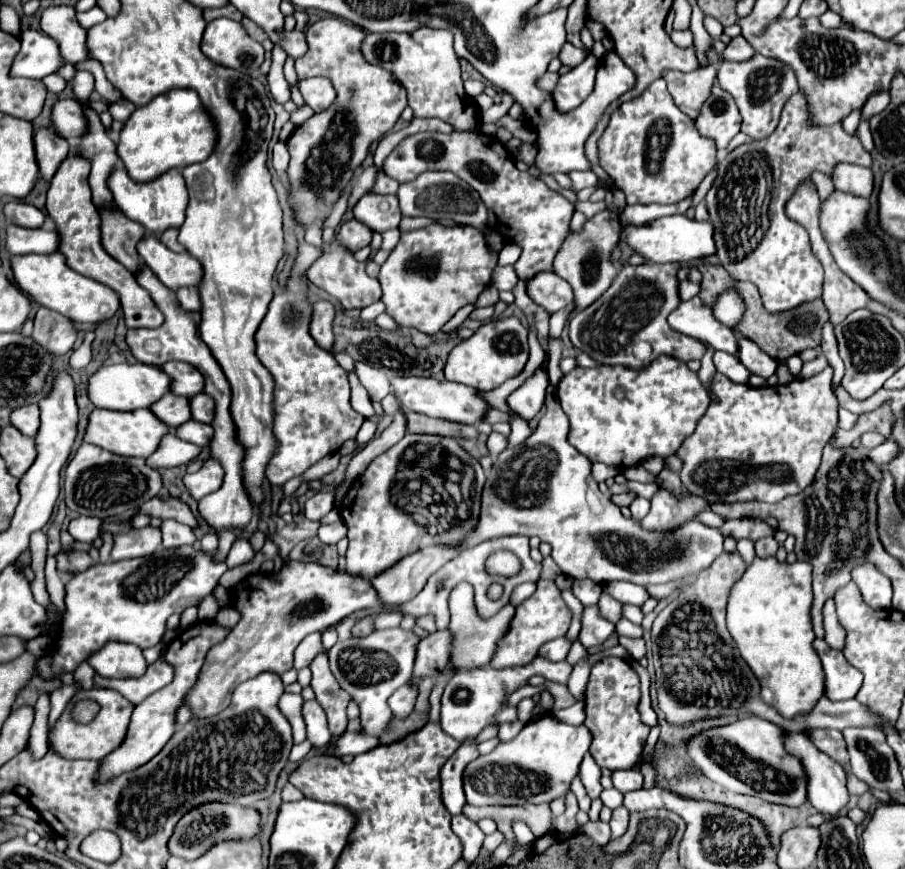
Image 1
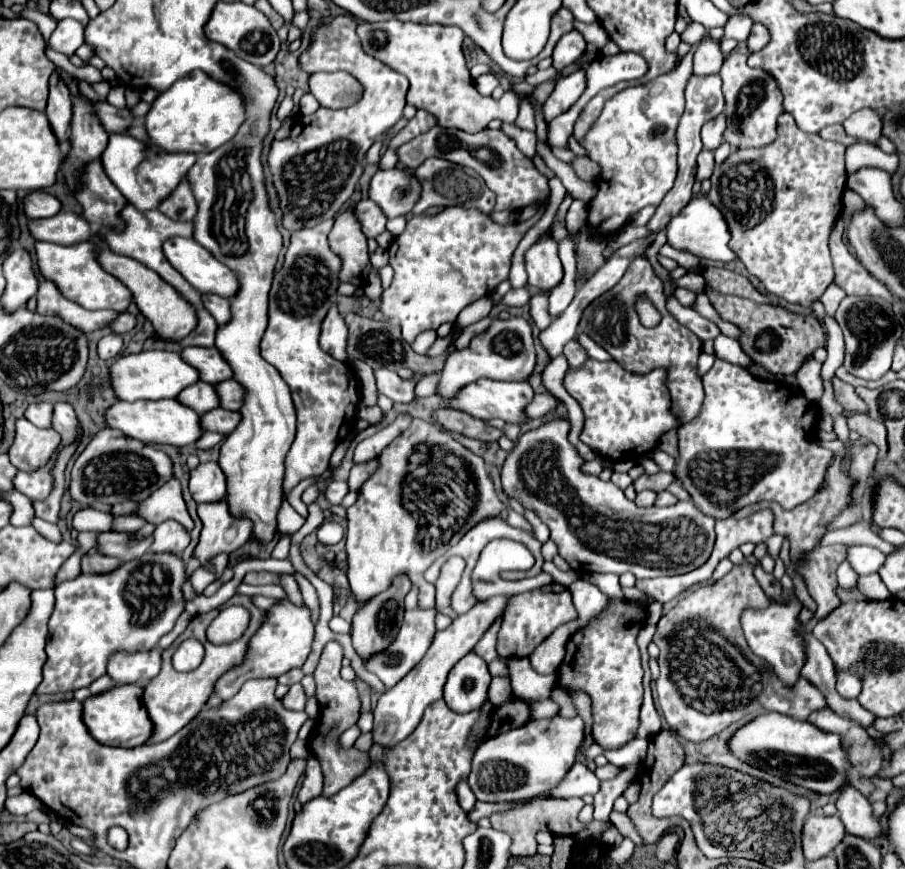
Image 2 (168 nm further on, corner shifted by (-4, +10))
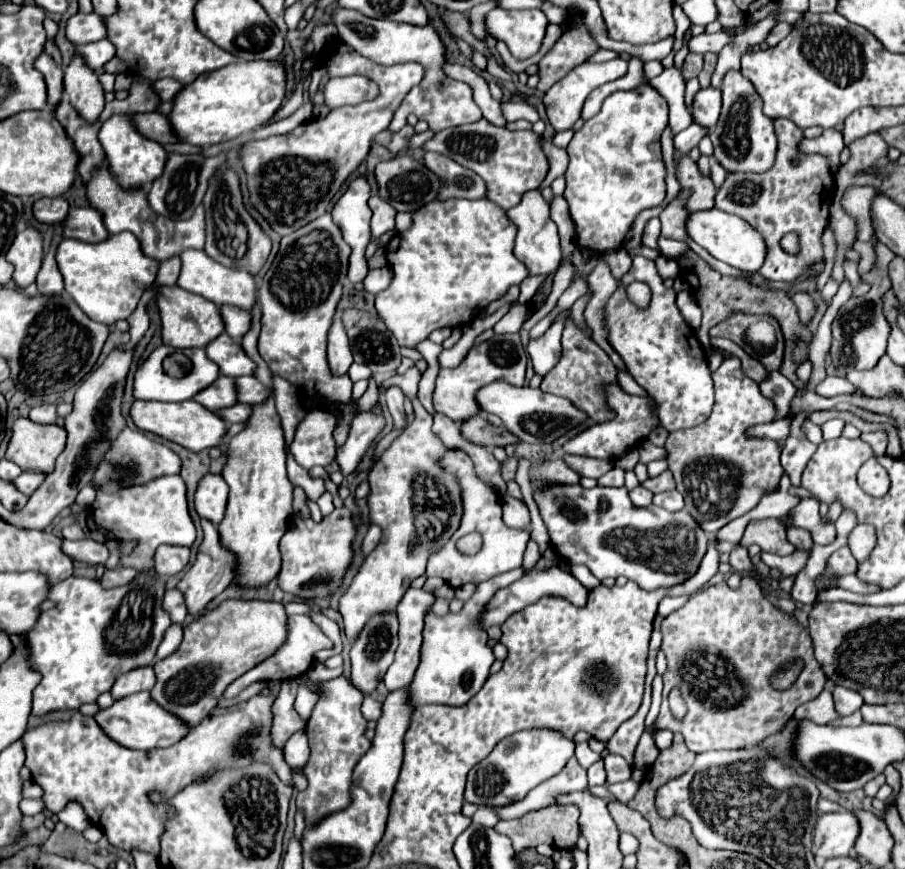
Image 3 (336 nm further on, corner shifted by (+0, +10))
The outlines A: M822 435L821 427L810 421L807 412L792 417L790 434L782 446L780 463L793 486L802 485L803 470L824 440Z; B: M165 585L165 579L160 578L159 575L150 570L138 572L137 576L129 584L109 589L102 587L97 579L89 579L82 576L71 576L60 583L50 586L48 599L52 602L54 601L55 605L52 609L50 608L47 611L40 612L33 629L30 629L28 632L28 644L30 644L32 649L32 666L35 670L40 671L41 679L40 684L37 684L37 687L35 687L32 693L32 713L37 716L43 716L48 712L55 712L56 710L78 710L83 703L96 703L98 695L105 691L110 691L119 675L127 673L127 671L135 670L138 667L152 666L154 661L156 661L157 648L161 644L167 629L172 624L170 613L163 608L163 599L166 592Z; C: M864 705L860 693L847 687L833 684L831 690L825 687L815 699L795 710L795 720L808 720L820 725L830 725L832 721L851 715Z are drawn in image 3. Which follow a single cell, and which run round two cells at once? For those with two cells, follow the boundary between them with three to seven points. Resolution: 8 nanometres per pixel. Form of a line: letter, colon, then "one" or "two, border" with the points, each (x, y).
A: two, border (807, 418), (801, 424), (800, 429), (817, 445)
B: one
C: two, border (831, 690), (835, 709), (842, 716)

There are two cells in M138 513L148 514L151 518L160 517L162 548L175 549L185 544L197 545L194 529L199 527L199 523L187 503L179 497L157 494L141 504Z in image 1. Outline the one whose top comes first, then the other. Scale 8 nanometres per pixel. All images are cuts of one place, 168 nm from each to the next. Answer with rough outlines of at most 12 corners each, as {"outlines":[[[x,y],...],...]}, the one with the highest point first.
{"outlines":[[[160,493],[140,505],[138,513],[173,518],[199,527],[187,503]],[[162,520],[162,548],[197,545],[194,528]]]}

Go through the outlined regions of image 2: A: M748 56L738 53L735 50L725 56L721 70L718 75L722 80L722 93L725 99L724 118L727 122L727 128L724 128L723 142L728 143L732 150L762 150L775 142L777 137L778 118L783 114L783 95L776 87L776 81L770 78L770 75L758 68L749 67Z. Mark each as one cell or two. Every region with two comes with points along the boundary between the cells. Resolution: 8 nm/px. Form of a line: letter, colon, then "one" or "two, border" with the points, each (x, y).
A: one

